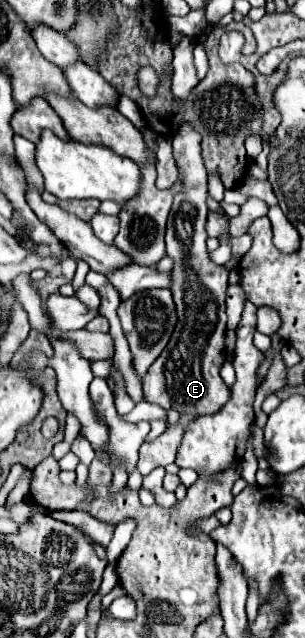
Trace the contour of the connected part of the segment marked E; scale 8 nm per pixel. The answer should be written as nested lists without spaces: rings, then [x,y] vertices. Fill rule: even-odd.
[[[182,122],[178,134],[172,138],[174,144],[174,158],[176,164],[180,164],[180,168],[184,170],[184,192],[176,196],[170,216],[168,216],[168,228],[166,228],[166,254],[174,260],[174,268],[172,268],[172,296],[174,296],[174,304],[176,304],[176,314],[178,314],[178,324],[176,330],[166,346],[166,350],[158,356],[158,360],[150,366],[148,374],[144,376],[144,400],[150,404],[158,404],[164,410],[178,410],[178,412],[194,412],[194,414],[210,414],[220,410],[228,398],[230,398],[230,390],[228,386],[222,382],[218,370],[224,364],[224,334],[227,331],[227,315],[226,310],[226,292],[228,288],[228,270],[224,266],[218,266],[210,260],[208,252],[206,252],[206,216],[208,216],[208,208],[206,208],[206,196],[208,196],[208,172],[202,164],[202,156],[200,156],[200,134],[194,130],[194,126],[190,122]]]

